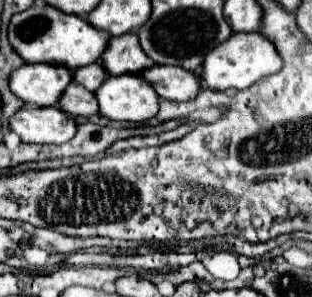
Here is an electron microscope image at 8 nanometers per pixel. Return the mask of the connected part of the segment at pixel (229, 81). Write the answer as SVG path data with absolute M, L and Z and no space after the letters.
M232 33L226 43L220 43L204 57L202 71L198 73L204 89L210 91L240 91L258 83L260 79L278 73L282 67L280 55L276 55L274 45L260 33Z

